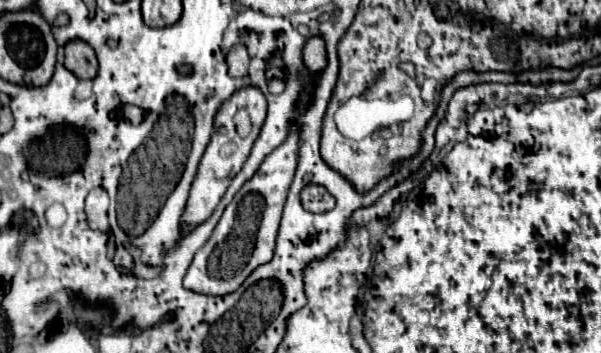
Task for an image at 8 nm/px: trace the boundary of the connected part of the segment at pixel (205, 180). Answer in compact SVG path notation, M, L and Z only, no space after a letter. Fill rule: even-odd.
M249 86L249 88L241 88L239 92L235 92L235 94L221 106L221 110L217 112L217 118L215 118L215 134L213 134L213 138L211 138L211 142L209 142L209 146L207 146L207 150L205 150L201 162L199 162L199 170L197 170L197 176L195 176L195 180L193 180L193 184L191 184L191 192L189 192L189 200L187 200L185 212L183 212L183 216L181 216L181 228L183 228L185 232L195 230L199 224L203 224L203 222L213 214L213 210L215 210L215 206L219 204L221 196L225 194L225 190L227 190L231 178L241 170L243 162L247 160L249 150L251 150L251 146L253 146L253 142L255 142L255 138L259 136L259 130L261 130L261 126L263 126L265 114L267 114L265 96L263 96L257 88L251 88L251 86ZM239 110L247 110L247 114L251 116L251 124L253 124L249 136L245 136L245 138L241 138L241 136L237 134L237 130L235 130L237 126L235 126L235 122L233 122L233 116L235 116Z

